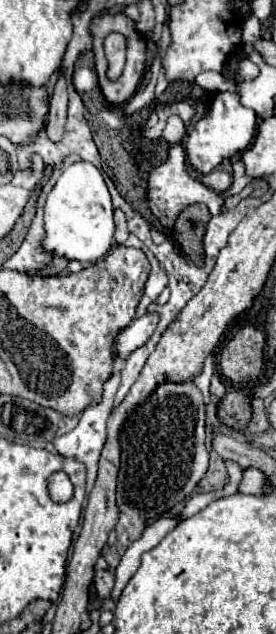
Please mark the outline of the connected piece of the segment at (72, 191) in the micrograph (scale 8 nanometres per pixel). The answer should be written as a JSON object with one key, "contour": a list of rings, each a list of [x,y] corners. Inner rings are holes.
{"contour":[[[87,161],[69,165],[57,179],[45,203],[43,247],[51,255],[57,255],[63,259],[95,263],[111,249],[113,231],[115,231],[113,205],[111,205],[111,197],[101,171]]]}

